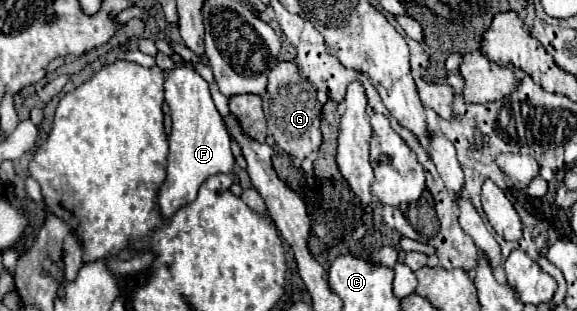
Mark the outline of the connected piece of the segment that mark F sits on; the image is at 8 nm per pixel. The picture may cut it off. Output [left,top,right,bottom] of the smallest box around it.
[158,64,234,220]

